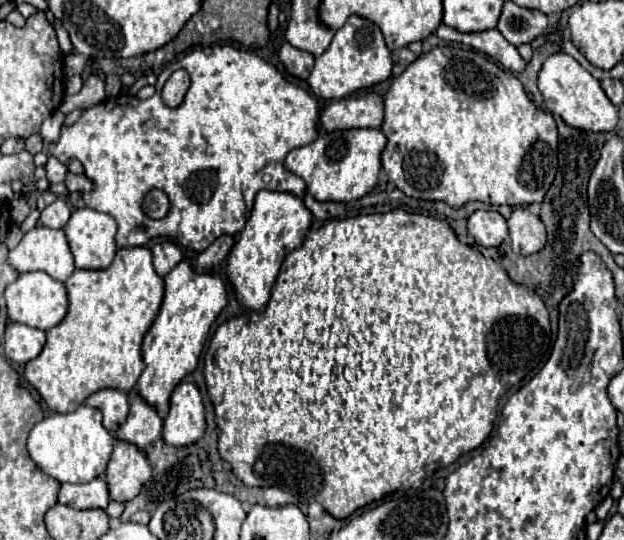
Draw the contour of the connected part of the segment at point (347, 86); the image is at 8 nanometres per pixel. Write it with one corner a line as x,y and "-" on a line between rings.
348,18
348,22
336,30
330,46
316,58
316,64
308,76
312,92
322,100
338,100
362,88
374,86
392,74
392,52
388,50
380,28
362,18

